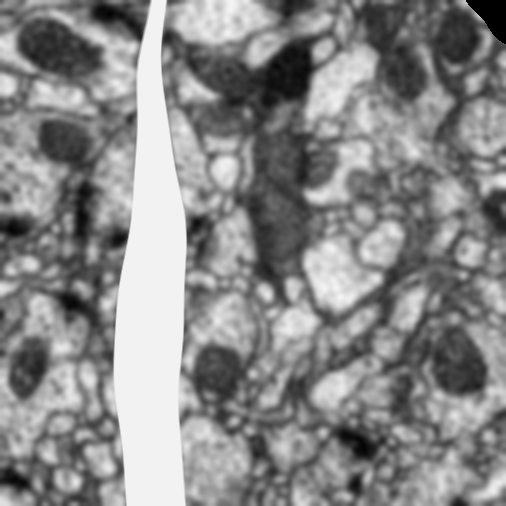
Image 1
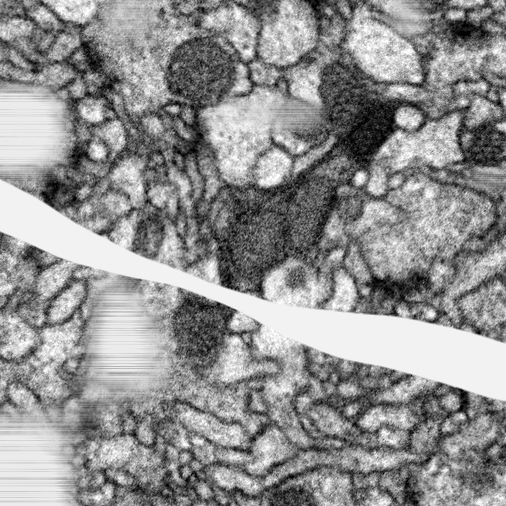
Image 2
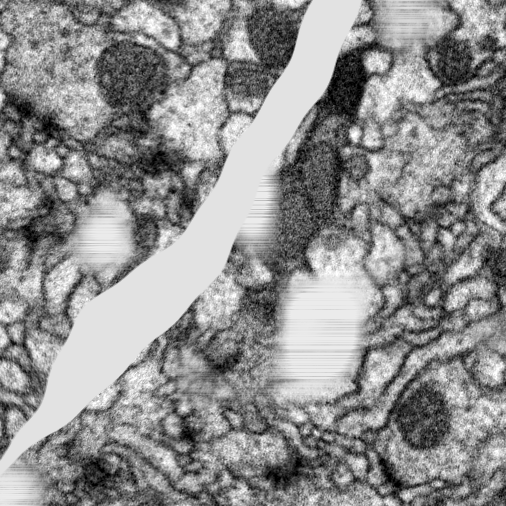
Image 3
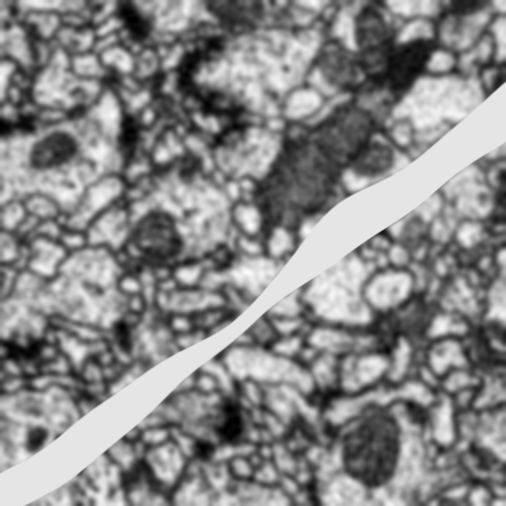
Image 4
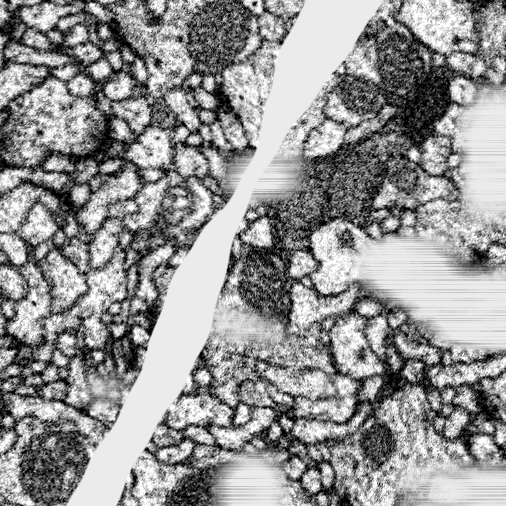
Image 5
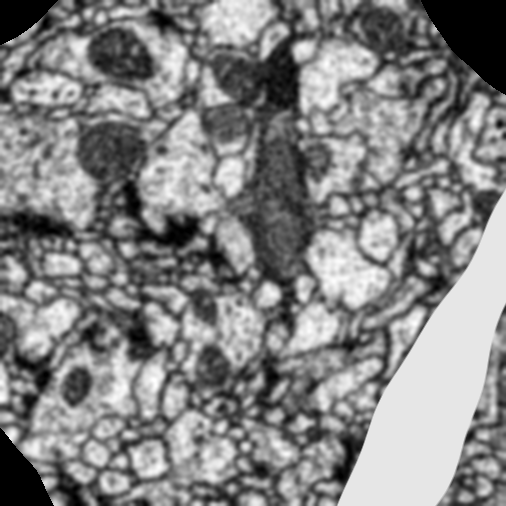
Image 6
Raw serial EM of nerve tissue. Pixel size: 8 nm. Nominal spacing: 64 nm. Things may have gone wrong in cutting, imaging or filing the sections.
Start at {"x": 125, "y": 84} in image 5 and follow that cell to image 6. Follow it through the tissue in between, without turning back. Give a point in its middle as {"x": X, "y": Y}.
{"x": 56, "y": 263}

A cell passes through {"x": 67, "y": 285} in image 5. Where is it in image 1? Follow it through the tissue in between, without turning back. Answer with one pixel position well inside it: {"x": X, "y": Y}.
{"x": 99, "y": 462}

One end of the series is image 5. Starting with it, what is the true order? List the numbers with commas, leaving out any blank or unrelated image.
5, 2, 3, 6, 4, 1

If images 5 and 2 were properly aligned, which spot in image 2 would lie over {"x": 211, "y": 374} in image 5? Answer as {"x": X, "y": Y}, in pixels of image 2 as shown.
{"x": 131, "y": 409}

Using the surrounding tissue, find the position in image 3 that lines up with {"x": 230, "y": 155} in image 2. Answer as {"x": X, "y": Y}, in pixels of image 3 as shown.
{"x": 196, "y": 141}

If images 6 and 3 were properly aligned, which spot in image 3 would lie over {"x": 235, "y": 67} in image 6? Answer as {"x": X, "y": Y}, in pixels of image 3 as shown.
{"x": 269, "y": 29}

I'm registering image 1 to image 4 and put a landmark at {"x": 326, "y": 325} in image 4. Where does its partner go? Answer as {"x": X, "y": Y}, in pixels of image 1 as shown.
{"x": 353, "y": 309}

